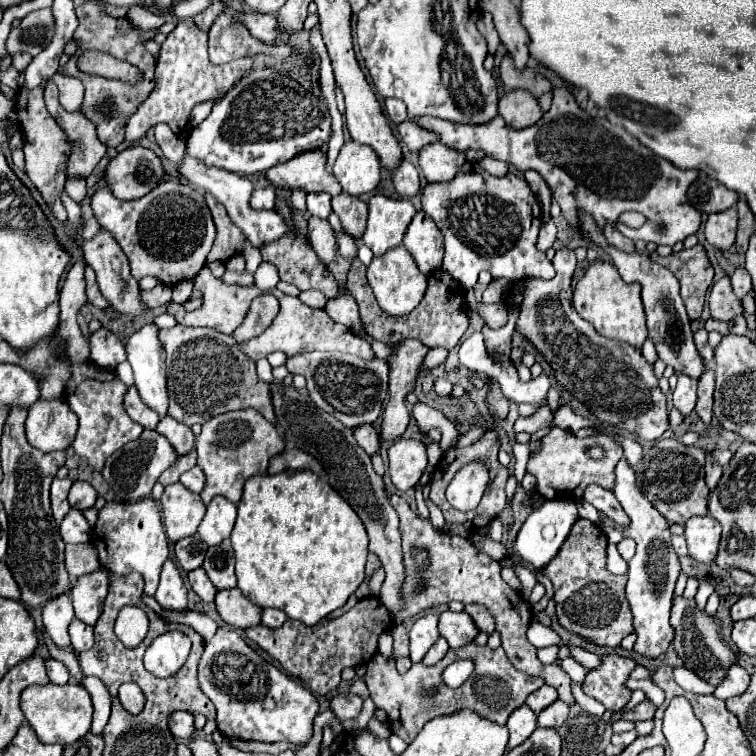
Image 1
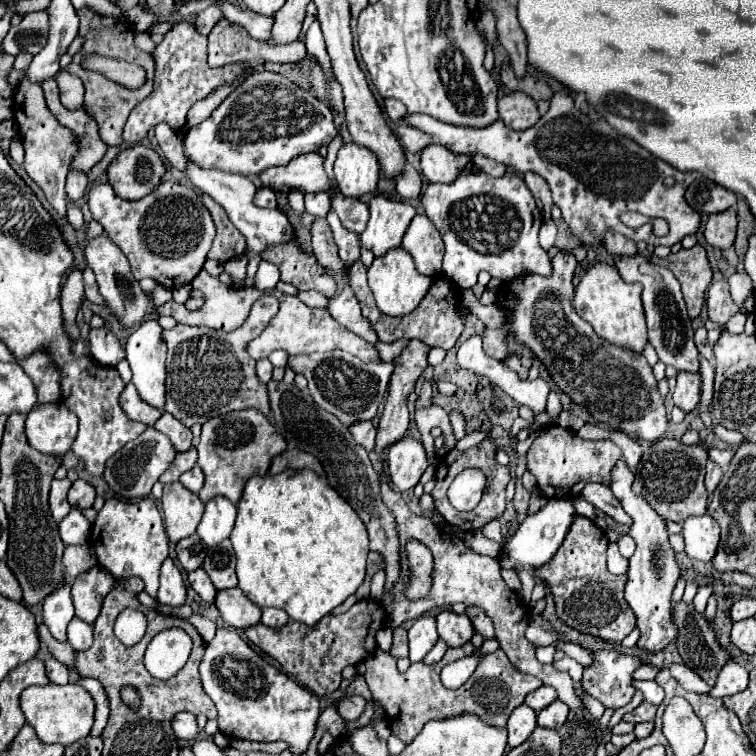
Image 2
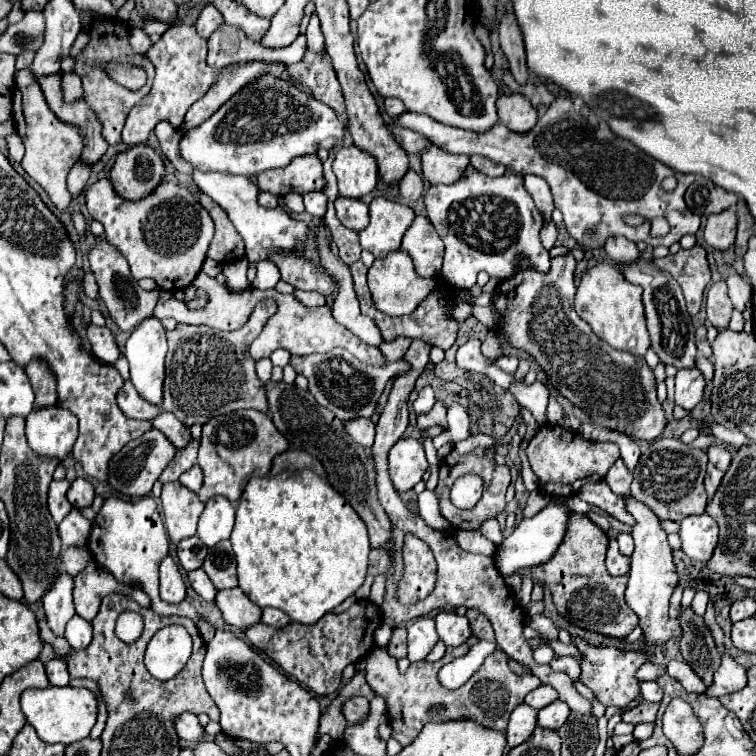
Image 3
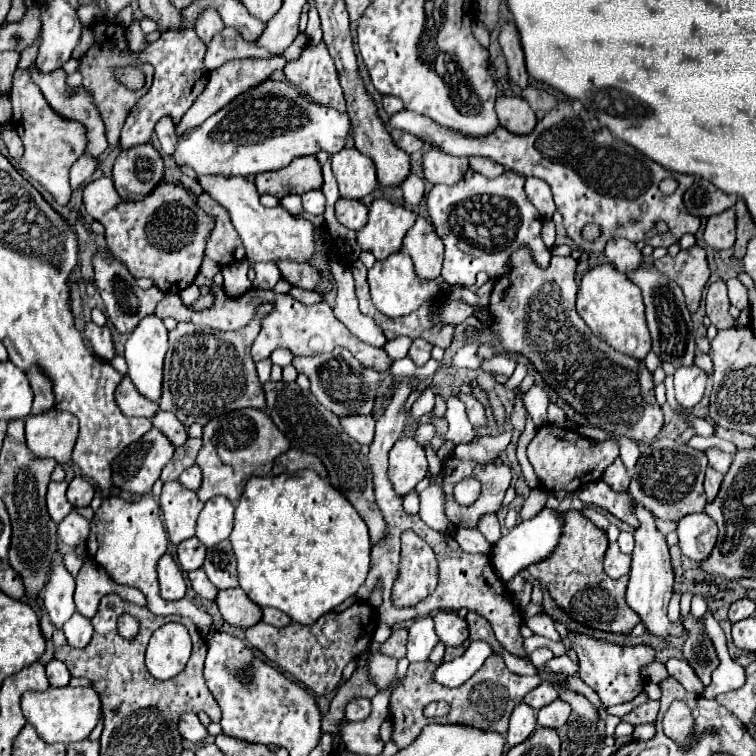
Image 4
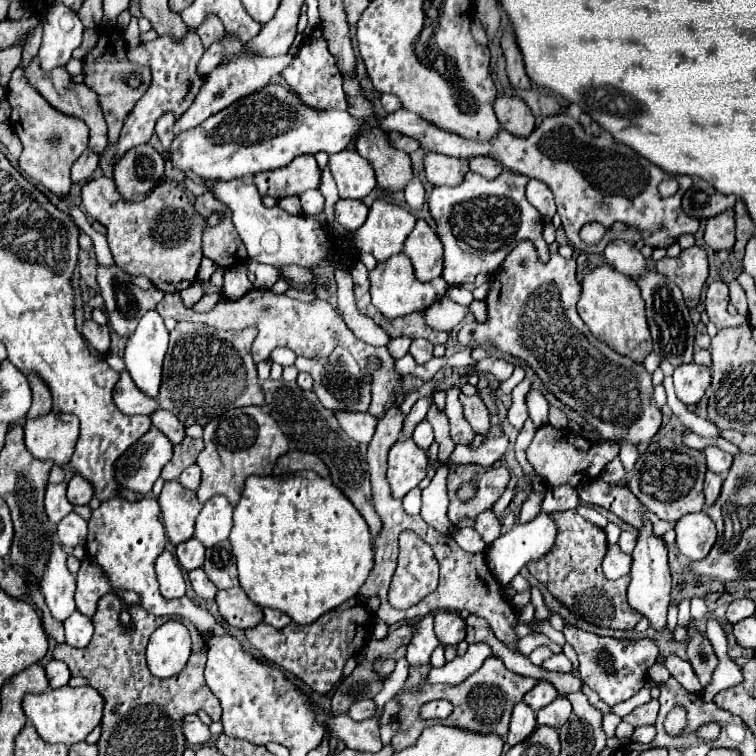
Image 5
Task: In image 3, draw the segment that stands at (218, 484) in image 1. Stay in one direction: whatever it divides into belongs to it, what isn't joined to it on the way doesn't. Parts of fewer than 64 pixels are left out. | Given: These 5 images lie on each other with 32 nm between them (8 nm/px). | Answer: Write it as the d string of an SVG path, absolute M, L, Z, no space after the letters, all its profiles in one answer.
M238 410L232 414L216 416L202 428L198 466L204 472L204 484L198 492L202 502L214 496L226 496L236 502L242 496L246 480L250 476L266 476L272 468L272 460L288 450L288 440L276 430L272 420L260 410Z

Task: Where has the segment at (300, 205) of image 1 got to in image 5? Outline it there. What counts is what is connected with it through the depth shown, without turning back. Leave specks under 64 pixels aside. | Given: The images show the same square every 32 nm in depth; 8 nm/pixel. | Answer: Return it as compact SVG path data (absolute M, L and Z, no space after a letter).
M286 196L286 198L280 198L278 200L278 208L286 210L288 214L302 214L302 208L300 208L300 200L298 196Z

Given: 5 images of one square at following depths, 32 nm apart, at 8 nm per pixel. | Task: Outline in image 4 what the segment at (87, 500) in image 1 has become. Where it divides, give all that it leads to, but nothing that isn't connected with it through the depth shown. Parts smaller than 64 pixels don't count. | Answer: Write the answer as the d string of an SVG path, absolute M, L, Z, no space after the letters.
M74 476L74 480L68 486L68 502L72 506L88 506L92 498L94 498L92 484L82 476Z

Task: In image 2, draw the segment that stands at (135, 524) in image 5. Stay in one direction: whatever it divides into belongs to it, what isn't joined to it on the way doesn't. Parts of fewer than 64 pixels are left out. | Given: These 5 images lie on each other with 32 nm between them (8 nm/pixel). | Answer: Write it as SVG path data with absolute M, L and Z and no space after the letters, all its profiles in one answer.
M118 498L106 500L102 510L98 512L96 522L92 524L90 546L96 552L98 564L104 570L108 570L116 580L128 580L132 576L142 578L144 592L156 600L156 612L182 616L182 618L190 618L194 614L190 604L182 604L178 608L172 608L172 606L158 602L158 598L156 598L160 564L168 556L168 536L166 536L162 516L160 516L160 510L158 510L154 498L142 498L138 502L122 502Z

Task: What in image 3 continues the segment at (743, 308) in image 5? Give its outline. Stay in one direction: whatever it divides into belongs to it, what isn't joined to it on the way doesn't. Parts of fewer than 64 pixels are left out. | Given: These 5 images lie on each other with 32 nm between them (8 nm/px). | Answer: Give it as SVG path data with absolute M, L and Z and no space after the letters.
M736 274L736 276L730 276L728 280L726 280L726 284L728 284L728 290L730 290L730 300L732 300L732 304L740 310L740 312L744 312L744 308L746 308L746 304L750 302L750 286L748 284L744 284L744 280L740 280L740 276Z

